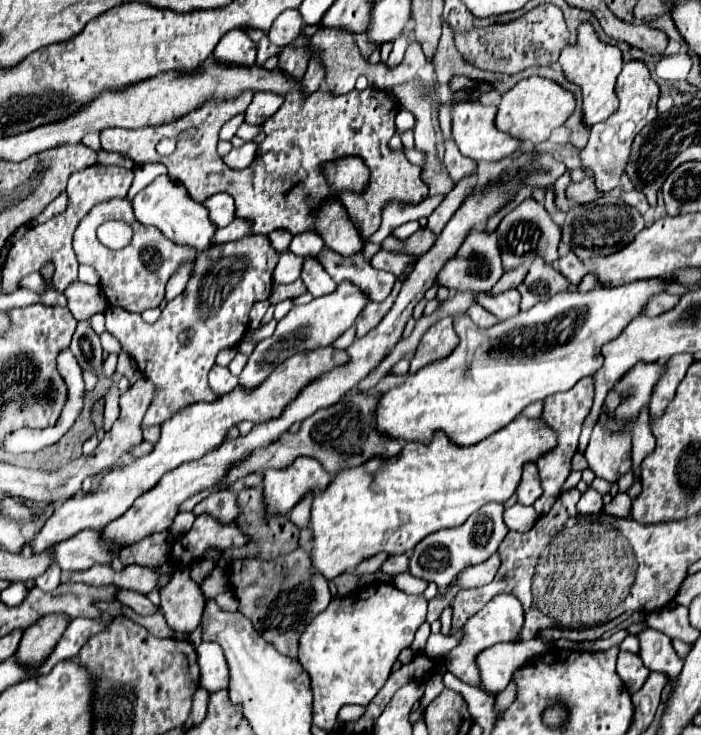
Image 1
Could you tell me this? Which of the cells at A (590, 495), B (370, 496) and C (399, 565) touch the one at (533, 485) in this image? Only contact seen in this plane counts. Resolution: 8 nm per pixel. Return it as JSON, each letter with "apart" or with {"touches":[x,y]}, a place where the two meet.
{"A":"apart","B":{"touches":[522,471]},"C":"apart"}

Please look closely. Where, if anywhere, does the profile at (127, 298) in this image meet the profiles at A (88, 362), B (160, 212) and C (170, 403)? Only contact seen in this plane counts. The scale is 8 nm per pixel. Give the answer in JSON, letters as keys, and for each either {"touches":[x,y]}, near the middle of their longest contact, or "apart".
{"A":"apart","B":{"touches":[159,230]},"C":{"touches":[125,308]}}

